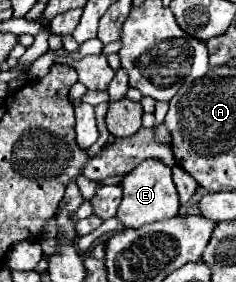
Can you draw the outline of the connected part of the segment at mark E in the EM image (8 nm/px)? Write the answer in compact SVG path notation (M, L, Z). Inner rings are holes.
M156 160L142 162L140 166L136 166L136 170L132 170L132 174L128 174L122 180L120 186L124 190L124 196L122 196L122 202L118 206L116 218L126 228L140 228L140 226L144 226L148 222L168 220L168 218L178 214L178 206L180 204L178 204L176 186L172 182L172 172L162 162L156 162Z

